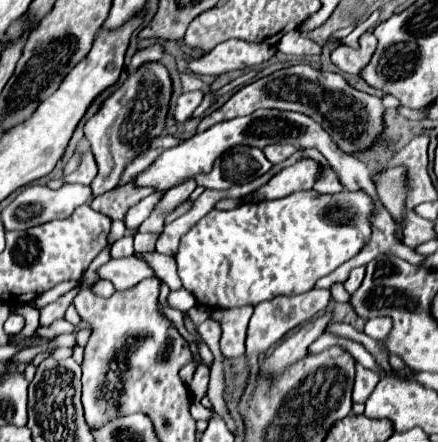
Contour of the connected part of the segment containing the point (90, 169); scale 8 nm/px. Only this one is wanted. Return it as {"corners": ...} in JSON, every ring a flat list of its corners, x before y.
{"corners":[[78,148,76,152,82,152,82,158,80,158,80,164,78,164,78,170,70,176,64,178,64,182,80,182,80,184,90,184,96,176,96,160,92,156,92,152,88,148]]}

